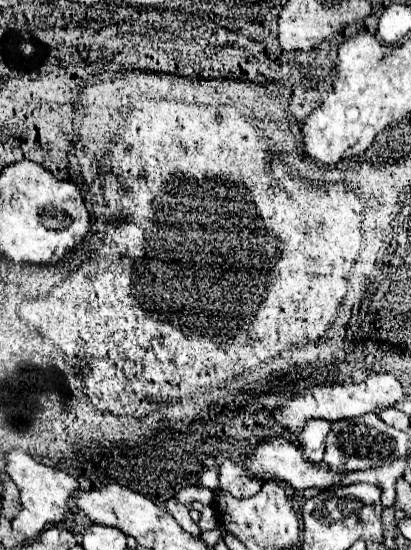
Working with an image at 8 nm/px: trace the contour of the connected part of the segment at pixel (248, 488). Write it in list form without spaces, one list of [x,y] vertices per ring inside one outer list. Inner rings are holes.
[[[224,460],[224,464],[220,464],[218,490],[224,490],[236,498],[250,498],[260,488],[262,488],[262,480],[252,476],[252,472],[244,468],[244,464],[238,464],[232,460]]]

